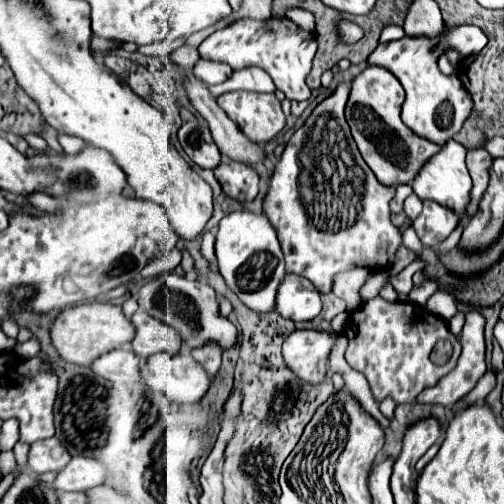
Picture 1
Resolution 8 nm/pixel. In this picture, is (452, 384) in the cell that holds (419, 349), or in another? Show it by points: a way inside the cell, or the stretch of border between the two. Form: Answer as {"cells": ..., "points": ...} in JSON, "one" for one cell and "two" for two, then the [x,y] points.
{"cells":"two","points":[[417,400],[424,390],[434,387],[457,366],[457,361],[462,351],[459,339]]}

